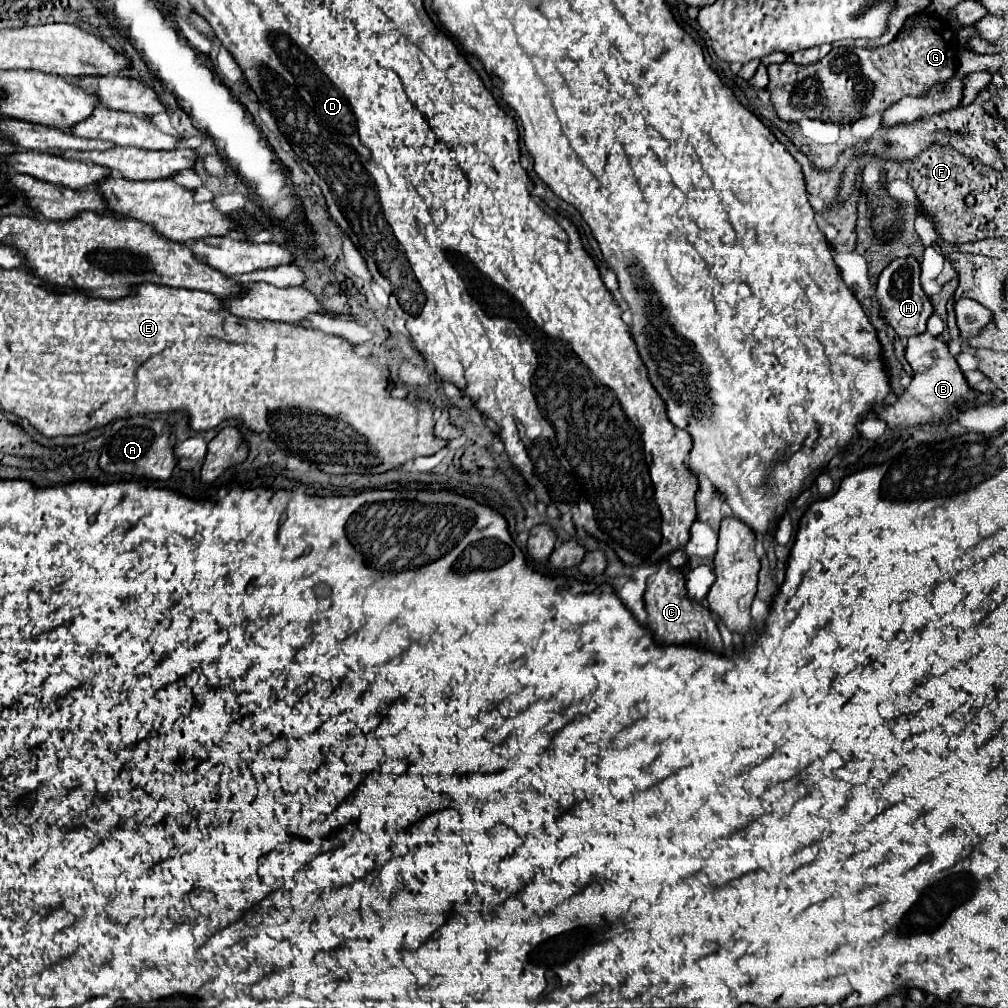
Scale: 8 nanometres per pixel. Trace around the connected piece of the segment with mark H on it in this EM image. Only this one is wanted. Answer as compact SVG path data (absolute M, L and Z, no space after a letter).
M896 257L878 277L878 299L882 309L888 309L888 313L884 315L888 319L888 323L894 327L894 331L906 339L910 335L918 335L926 331L926 321L930 319L930 315L934 313L932 301L926 295L926 291L922 289L920 283L920 263L916 257Z

